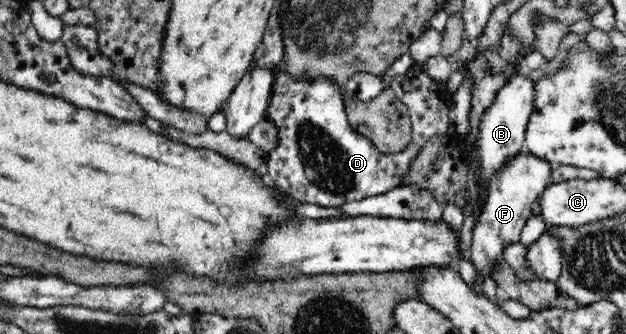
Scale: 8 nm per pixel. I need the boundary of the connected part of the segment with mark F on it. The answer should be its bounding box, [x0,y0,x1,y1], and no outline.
[468,151,553,304]

